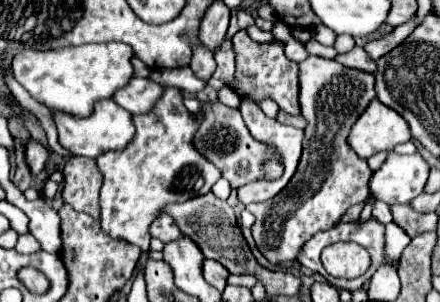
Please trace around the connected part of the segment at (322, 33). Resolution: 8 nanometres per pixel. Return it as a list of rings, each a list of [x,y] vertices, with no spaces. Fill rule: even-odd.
[[[323,24],[311,26],[311,28],[309,28],[309,32],[311,32],[311,36],[313,36],[317,42],[321,42],[321,44],[333,46],[333,42],[335,42],[335,32],[333,32],[333,30],[329,30],[329,28],[327,28],[327,26],[323,26]]]

